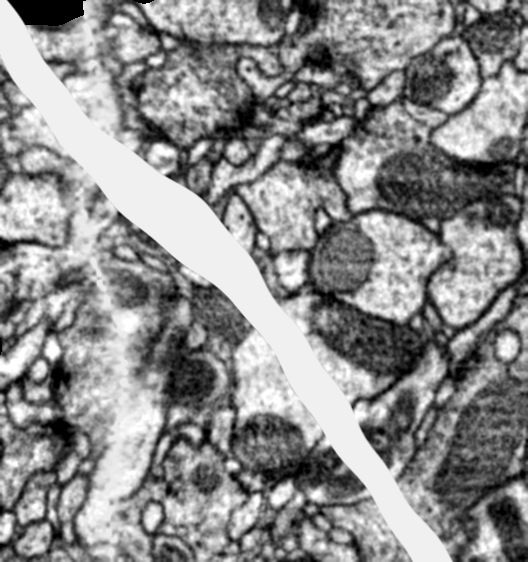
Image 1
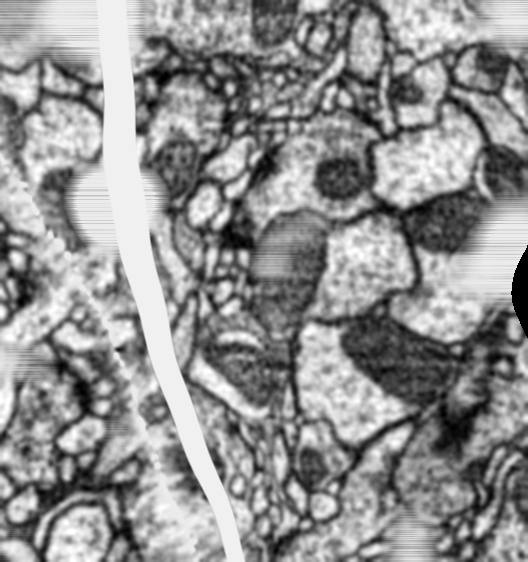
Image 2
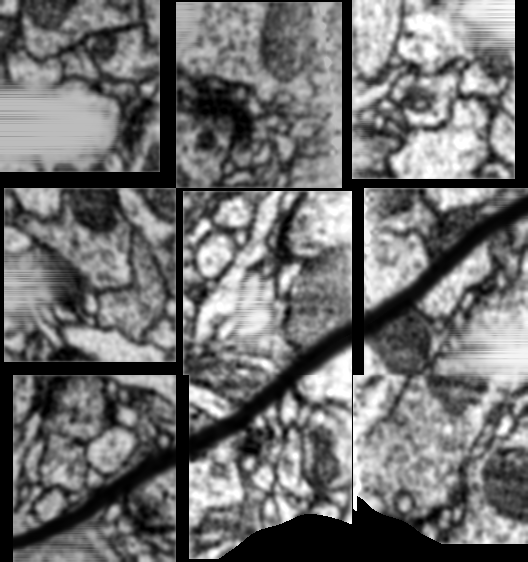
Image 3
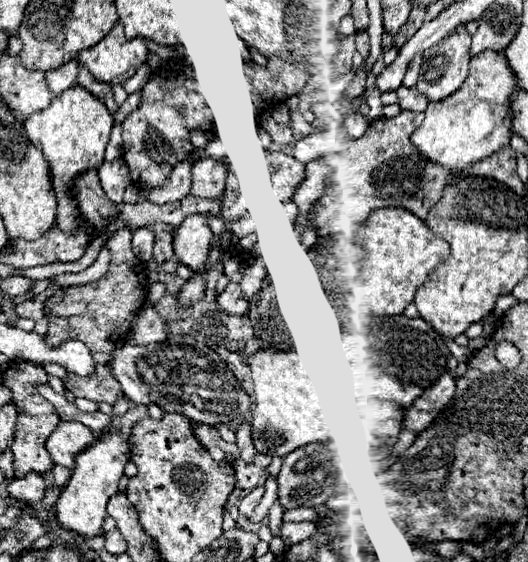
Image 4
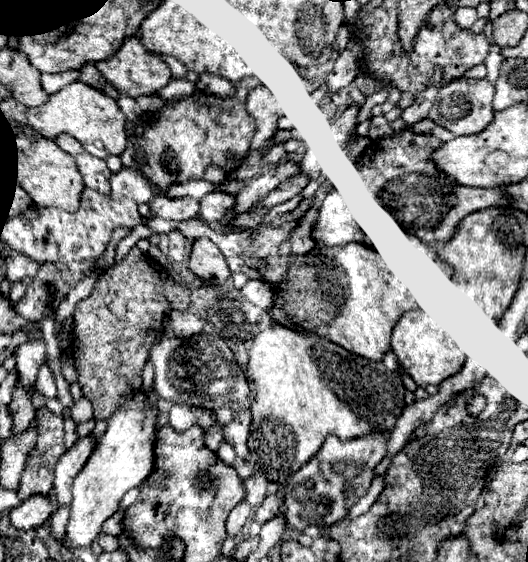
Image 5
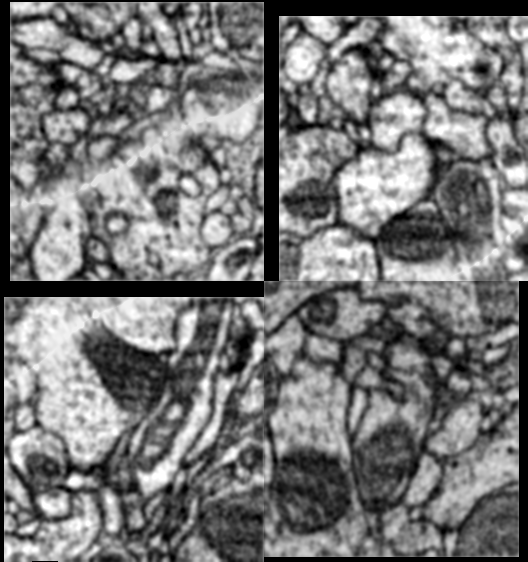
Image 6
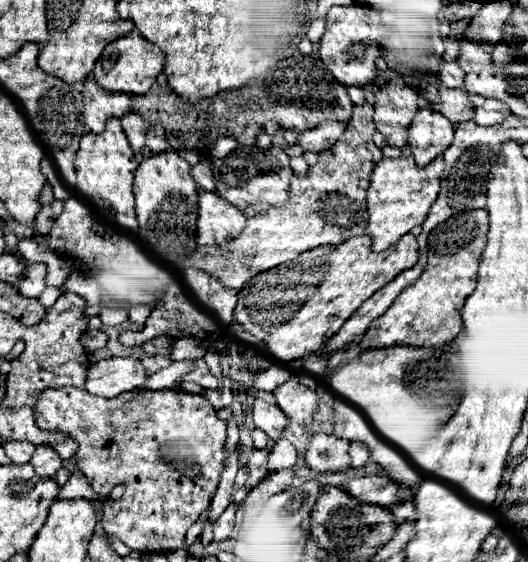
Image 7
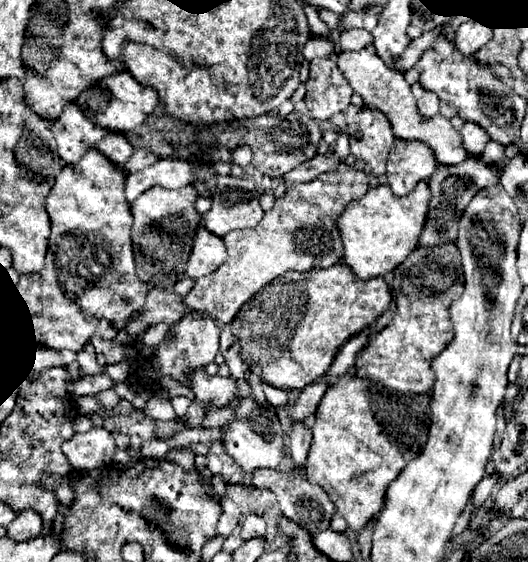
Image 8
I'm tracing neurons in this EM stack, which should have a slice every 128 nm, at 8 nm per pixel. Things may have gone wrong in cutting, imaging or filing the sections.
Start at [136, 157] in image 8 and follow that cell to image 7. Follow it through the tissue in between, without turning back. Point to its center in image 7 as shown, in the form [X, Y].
[155, 139]

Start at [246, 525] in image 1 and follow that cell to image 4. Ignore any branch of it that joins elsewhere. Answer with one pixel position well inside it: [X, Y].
[249, 474]

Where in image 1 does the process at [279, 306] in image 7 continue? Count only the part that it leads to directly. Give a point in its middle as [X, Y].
[380, 264]

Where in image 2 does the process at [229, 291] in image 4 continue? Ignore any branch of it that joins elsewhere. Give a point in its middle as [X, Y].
[224, 290]

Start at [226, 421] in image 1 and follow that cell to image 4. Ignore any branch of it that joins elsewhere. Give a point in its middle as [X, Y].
[244, 434]

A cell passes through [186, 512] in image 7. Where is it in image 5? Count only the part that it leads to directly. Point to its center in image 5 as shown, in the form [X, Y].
[187, 494]

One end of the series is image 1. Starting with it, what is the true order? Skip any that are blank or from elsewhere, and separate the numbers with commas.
1, 5, 4, 3, 2, 6, 8, 7

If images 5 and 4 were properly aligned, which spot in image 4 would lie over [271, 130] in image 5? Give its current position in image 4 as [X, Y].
[292, 104]

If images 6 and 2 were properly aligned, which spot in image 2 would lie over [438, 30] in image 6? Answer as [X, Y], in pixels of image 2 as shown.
[444, 5]

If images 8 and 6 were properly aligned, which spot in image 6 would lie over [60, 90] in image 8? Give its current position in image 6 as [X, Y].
[284, 308]

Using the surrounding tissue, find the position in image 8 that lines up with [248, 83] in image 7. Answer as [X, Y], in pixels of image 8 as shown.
[238, 127]

